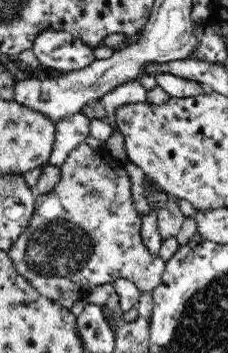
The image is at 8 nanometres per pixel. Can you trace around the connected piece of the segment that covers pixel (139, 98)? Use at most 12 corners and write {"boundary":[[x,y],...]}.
{"boundary":[[138,79],[113,86],[101,97],[109,121],[123,105],[145,102],[147,88]]}

